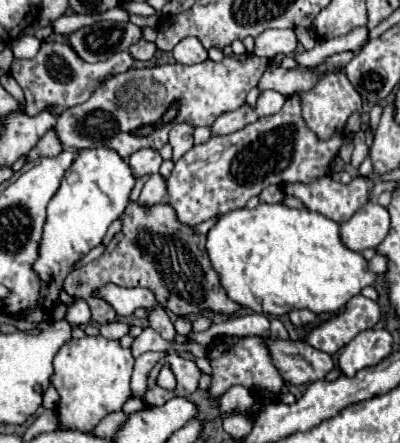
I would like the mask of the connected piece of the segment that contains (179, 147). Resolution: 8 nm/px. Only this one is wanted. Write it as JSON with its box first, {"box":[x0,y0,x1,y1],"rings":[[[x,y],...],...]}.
{"box":[170,124,194,160],"rings":[[[176,124],[170,130],[170,146],[174,148],[172,160],[178,160],[182,154],[186,154],[194,146],[192,132],[194,132],[194,128],[190,124]]]}

